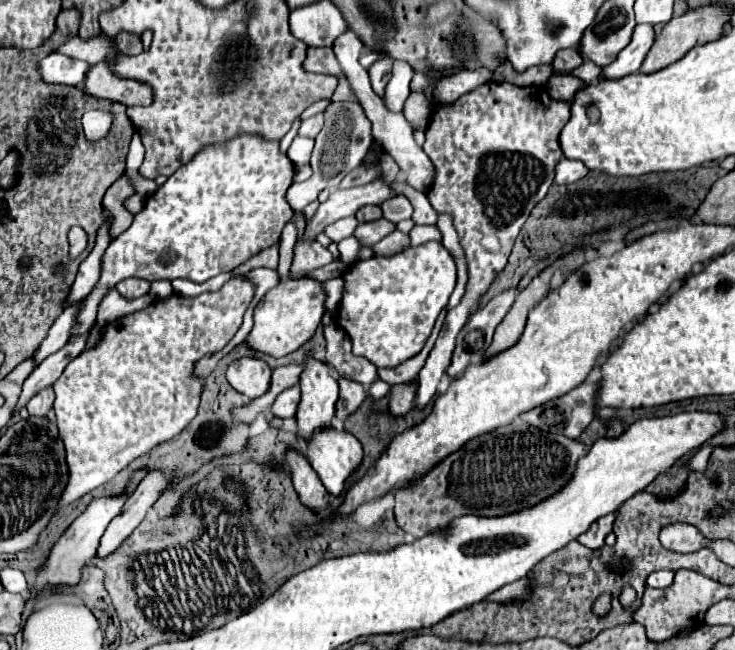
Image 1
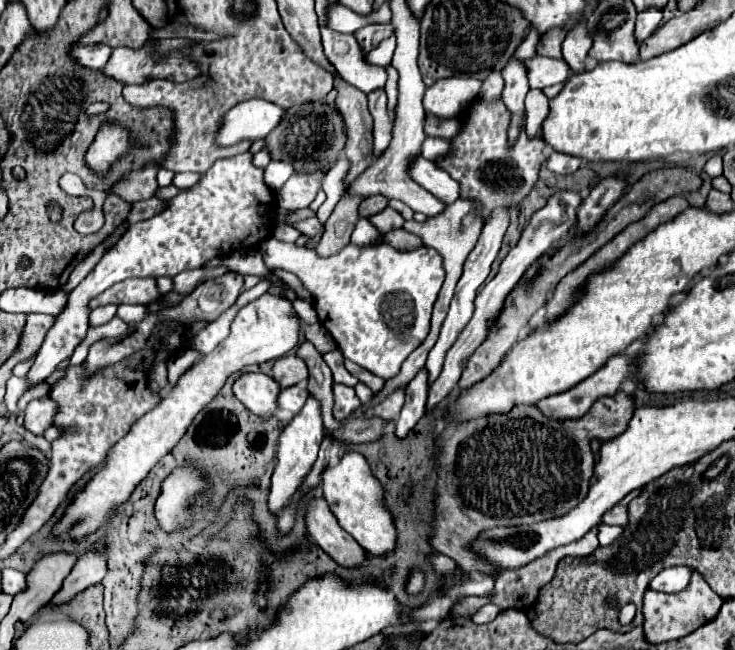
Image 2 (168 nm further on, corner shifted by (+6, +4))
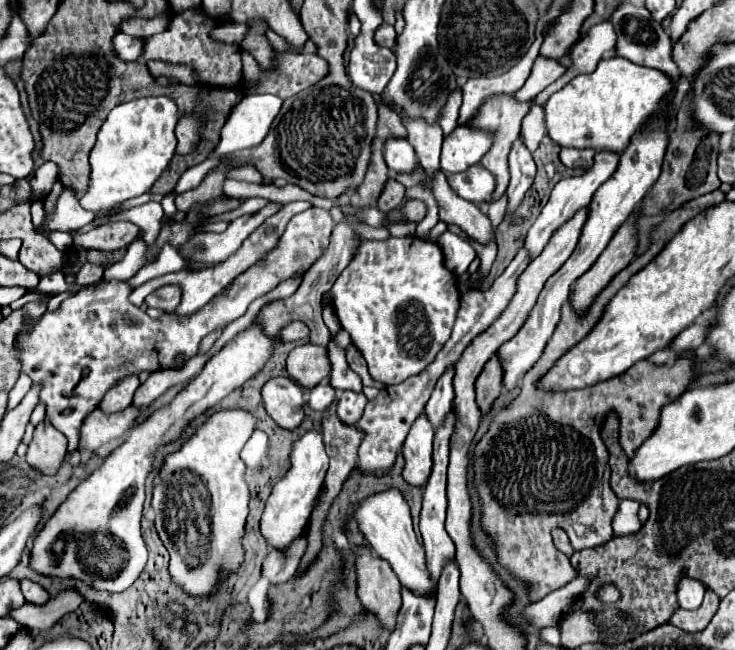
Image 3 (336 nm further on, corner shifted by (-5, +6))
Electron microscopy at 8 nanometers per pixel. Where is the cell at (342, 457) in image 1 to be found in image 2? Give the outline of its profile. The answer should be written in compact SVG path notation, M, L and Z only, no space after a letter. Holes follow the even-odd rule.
M349 452L339 460L337 466L327 468L321 480L323 480L321 482L323 498L327 500L341 528L347 530L371 556L391 554L397 546L397 530L395 530L393 512L389 510L385 502L385 490L379 484L379 480L371 474L367 460L357 452Z

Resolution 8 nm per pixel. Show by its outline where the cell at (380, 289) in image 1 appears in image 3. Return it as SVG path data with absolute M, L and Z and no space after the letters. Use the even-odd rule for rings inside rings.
M416 236L362 240L354 260L332 284L330 294L340 326L350 334L352 344L362 352L364 360L368 362L370 376L384 384L402 382L404 378L424 370L424 366L432 362L432 358L450 338L452 322L456 320L456 310L460 308L456 276L446 268L440 246Z

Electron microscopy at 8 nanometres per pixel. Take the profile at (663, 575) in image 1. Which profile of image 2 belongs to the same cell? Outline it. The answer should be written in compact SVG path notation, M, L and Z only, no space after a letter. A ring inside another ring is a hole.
M673 566L665 568L651 580L651 590L665 592L665 594L677 594L689 586L691 570L687 566Z

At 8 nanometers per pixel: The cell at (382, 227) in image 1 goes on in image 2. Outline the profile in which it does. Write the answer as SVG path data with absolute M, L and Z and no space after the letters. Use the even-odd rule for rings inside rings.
M387 206L383 212L371 216L369 220L371 220L371 224L373 224L381 234L387 234L387 232L391 232L391 230L397 230L397 228L401 228L403 222L405 222L403 216L401 216L399 212L395 212L393 208L389 208L389 206Z

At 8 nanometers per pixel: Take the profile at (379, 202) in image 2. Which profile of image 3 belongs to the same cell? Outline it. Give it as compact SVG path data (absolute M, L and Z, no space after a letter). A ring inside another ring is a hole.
M388 180L386 182L386 186L384 186L384 190L382 190L382 194L380 194L380 198L378 198L378 210L380 212L390 212L390 210L396 210L402 202L404 202L404 186L400 186L400 182L396 182L396 180Z

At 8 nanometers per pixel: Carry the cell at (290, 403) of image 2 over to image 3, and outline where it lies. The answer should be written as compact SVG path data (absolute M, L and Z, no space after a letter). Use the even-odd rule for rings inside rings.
M322 380L318 386L314 386L314 388L310 390L308 406L310 406L312 410L316 410L316 412L324 412L326 406L330 406L330 402L334 400L334 396L336 396L336 390L334 390L328 382Z

